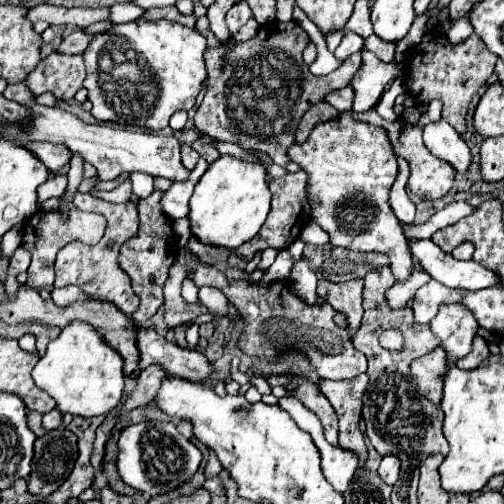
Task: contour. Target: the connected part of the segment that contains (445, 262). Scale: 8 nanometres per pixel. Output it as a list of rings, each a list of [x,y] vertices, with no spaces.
[[[408,239],[410,253],[420,261],[432,279],[446,283],[454,289],[486,289],[498,283],[498,277],[486,267],[470,261],[458,261],[452,255],[438,249],[430,239]]]

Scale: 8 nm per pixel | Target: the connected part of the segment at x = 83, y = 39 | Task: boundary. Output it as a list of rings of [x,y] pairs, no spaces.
[[[78,29],[78,31],[74,31],[72,35],[68,35],[68,37],[60,43],[58,51],[70,53],[70,55],[74,55],[74,53],[84,53],[86,47],[90,45],[90,39],[94,39],[94,35],[86,33],[84,29]]]

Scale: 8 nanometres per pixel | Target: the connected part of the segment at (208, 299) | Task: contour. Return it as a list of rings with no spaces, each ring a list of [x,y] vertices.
[[[200,287],[198,299],[216,315],[216,319],[224,319],[224,317],[230,315],[228,313],[230,311],[230,301],[220,289],[216,289],[216,287]]]

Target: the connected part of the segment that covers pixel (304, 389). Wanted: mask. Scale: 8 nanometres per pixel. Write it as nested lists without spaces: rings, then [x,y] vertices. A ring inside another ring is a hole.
[[[292,377],[290,389],[296,391],[296,399],[300,399],[308,409],[312,409],[324,425],[324,435],[326,441],[336,445],[338,443],[338,415],[334,413],[334,407],[330,405],[330,401],[318,391],[316,383],[308,381],[306,377]]]

